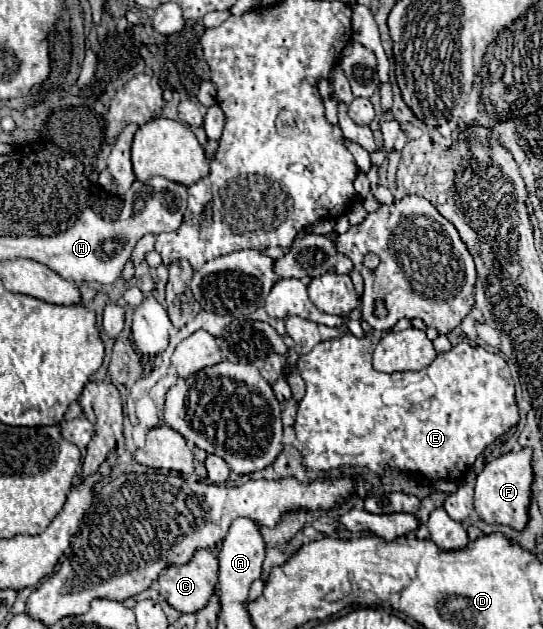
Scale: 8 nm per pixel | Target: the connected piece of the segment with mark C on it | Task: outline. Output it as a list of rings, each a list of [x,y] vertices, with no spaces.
[[[199,549],[199,551],[195,551],[195,555],[191,557],[189,563],[185,563],[185,565],[171,565],[171,567],[161,571],[161,575],[157,579],[159,593],[179,613],[197,613],[199,609],[203,609],[203,605],[207,605],[211,593],[215,591],[217,569],[219,569],[217,557],[209,549]]]

